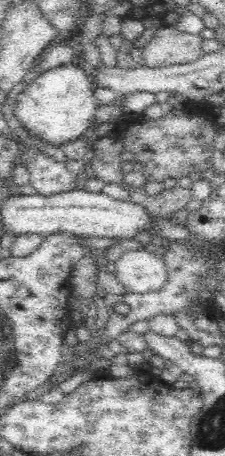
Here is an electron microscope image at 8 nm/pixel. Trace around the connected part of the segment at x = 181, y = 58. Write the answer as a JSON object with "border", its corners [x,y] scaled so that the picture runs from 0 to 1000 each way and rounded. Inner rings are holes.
{"border":[[[724,57],[627,107],[644,149],[716,149],[876,132],[893,116],[889,77],[804,70],[773,57]]]}

